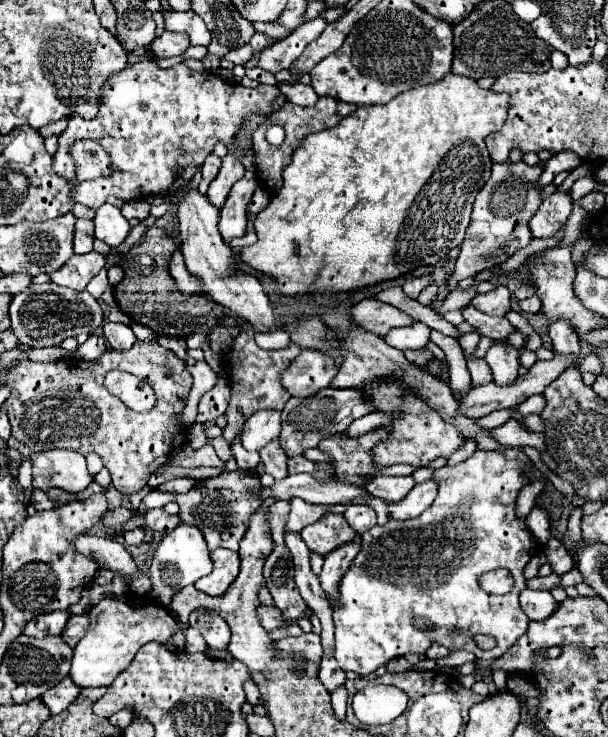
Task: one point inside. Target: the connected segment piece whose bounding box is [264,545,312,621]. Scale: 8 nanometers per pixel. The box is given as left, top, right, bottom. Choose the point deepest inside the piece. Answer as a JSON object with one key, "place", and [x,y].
{"place":[278,570]}

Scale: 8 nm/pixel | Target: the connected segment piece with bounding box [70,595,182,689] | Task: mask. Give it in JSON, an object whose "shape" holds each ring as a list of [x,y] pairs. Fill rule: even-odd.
{"shape":[[[112,595],[102,597],[90,611],[88,611],[90,627],[88,633],[78,641],[74,647],[74,659],[70,669],[70,679],[80,687],[102,687],[110,685],[114,677],[124,671],[138,649],[150,641],[168,643],[168,639],[182,629],[182,625],[168,613],[166,607],[158,605],[128,605],[124,599],[116,599]]]}

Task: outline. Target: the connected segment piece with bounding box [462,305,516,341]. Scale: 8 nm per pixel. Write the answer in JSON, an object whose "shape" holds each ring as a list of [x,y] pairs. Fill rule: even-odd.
{"shape":[[[464,307],[462,309],[466,323],[470,323],[472,327],[476,327],[480,331],[480,335],[486,335],[494,341],[504,341],[510,333],[514,333],[514,325],[506,319],[506,317],[494,317],[494,315],[486,315],[474,307]]]}

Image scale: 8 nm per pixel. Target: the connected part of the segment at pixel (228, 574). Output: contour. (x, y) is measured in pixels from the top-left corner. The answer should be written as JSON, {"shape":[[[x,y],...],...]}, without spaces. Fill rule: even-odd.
{"shape":[[[218,549],[210,557],[214,569],[210,575],[196,581],[196,589],[204,591],[206,595],[222,595],[230,587],[230,583],[234,583],[234,579],[238,577],[240,559],[238,553],[230,549]]]}

